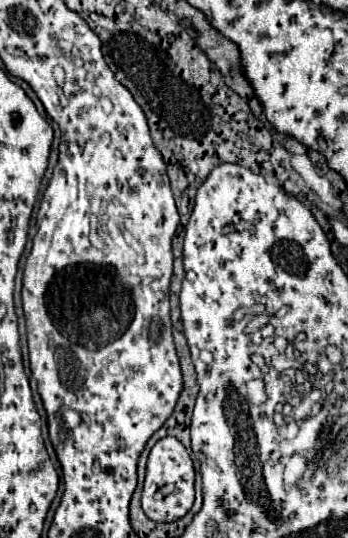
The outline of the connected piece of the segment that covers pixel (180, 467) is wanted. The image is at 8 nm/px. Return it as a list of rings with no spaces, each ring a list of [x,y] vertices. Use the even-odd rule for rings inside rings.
[[[171,436],[159,440],[153,446],[147,460],[147,476],[145,476],[145,488],[141,500],[145,514],[155,522],[173,522],[175,518],[187,514],[187,510],[193,506],[195,500],[193,480],[195,480],[195,470],[185,446]]]

